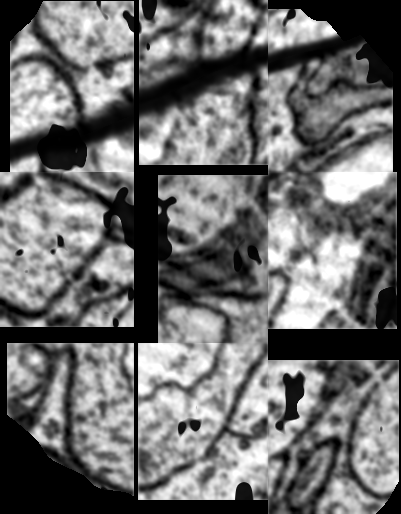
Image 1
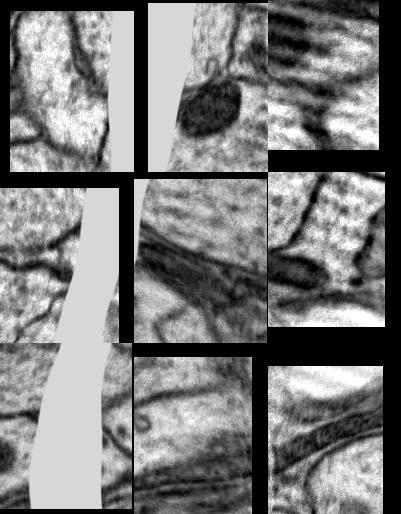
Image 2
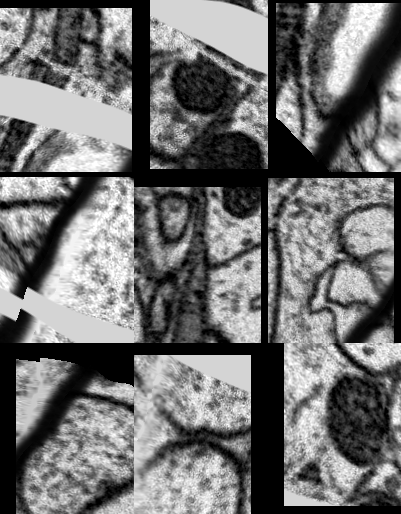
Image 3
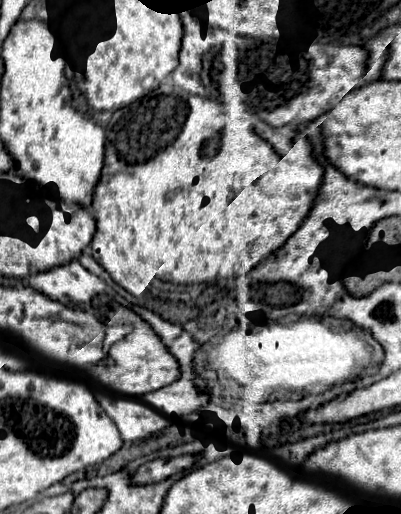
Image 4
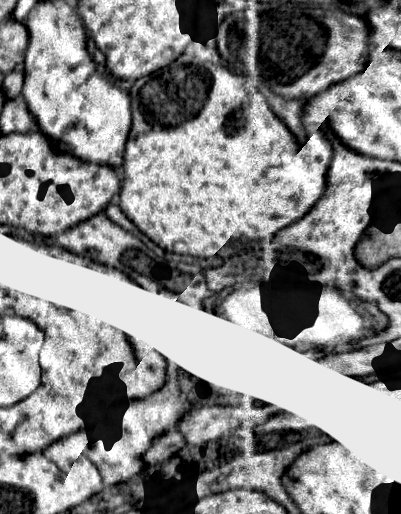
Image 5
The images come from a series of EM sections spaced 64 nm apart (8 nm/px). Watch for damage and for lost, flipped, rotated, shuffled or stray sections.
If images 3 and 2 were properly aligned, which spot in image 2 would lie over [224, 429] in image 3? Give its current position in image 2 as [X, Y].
[294, 117]

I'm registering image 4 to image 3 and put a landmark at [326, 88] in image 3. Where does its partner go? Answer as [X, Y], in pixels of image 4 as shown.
[376, 362]

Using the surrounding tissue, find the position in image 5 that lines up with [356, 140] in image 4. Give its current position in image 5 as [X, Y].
[362, 110]

